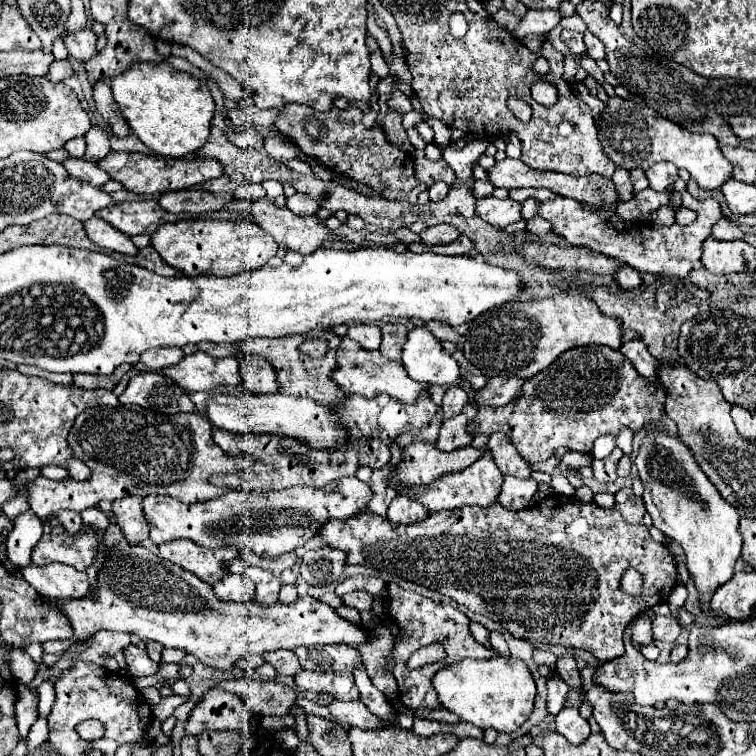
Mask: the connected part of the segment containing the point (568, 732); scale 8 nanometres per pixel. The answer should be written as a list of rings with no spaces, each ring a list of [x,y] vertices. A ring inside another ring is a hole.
[[[563,707],[557,715],[557,733],[561,733],[571,745],[579,745],[591,733],[589,723],[579,715],[577,707]]]

